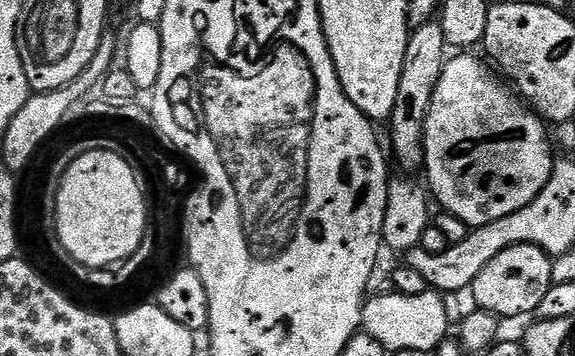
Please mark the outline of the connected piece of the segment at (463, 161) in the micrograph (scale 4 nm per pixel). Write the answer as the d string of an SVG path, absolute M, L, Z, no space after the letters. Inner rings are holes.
M459 53L456 55L459 56L457 56L456 59L455 56L448 58L446 65L443 66L441 81L437 81L437 89L431 98L429 113L427 114L425 129L423 130L423 158L425 160L425 172L427 171L428 179L426 179L426 182L429 184L429 191L433 196L434 202L436 204L439 202L440 205L443 206L440 208L442 208L446 214L461 217L461 221L465 221L468 227L474 229L481 225L485 225L486 223L497 221L501 217L509 217L509 213L513 213L517 209L529 205L535 198L537 198L541 193L541 189L545 189L545 185L549 181L553 166L553 158L551 159L551 143L547 140L546 129L548 130L548 128L545 126L544 120L528 110L528 108L524 106L524 104L520 102L510 90L507 92L506 89L503 88L504 80L500 78L500 76L496 74L496 72L492 70L482 58L480 58L481 60L474 59L474 57L471 56L474 54L471 53Z

